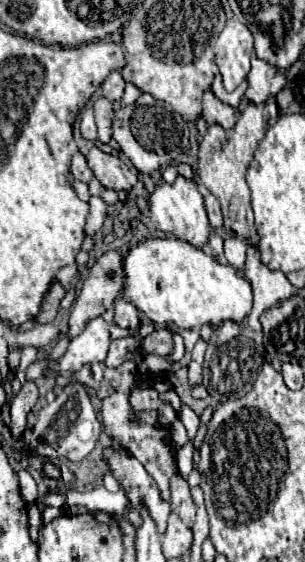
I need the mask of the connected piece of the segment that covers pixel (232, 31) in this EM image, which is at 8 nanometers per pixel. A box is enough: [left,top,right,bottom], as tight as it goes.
[214,20,254,92]

